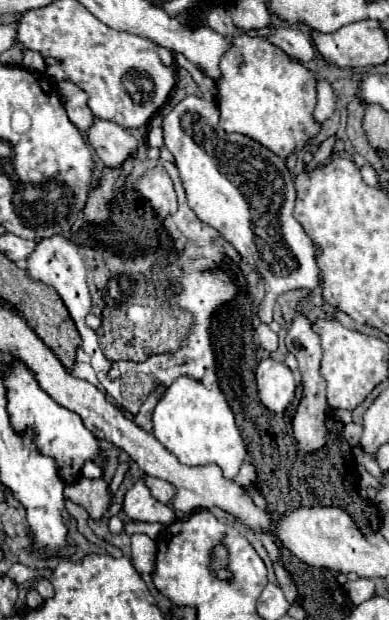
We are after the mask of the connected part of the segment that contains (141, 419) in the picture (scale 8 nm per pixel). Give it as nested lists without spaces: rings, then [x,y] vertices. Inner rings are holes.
[[[157,386],[151,394],[149,394],[149,398],[145,400],[145,404],[141,406],[141,410],[135,414],[135,424],[139,426],[139,428],[143,428],[145,432],[151,432],[151,416],[153,416],[153,410],[155,410],[155,406],[157,406],[157,402],[161,400],[161,396],[163,396],[163,392],[165,392],[165,388],[163,386]]]

